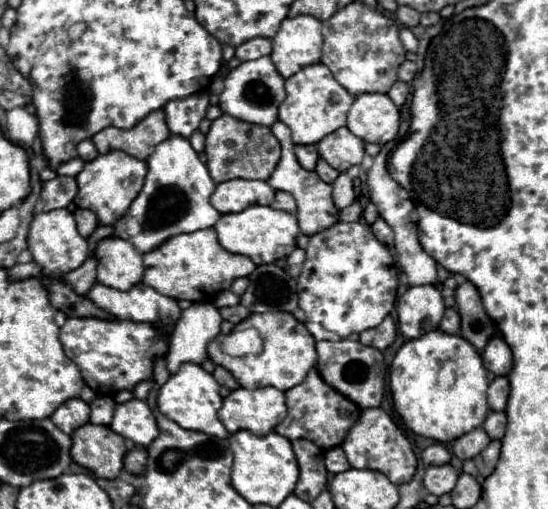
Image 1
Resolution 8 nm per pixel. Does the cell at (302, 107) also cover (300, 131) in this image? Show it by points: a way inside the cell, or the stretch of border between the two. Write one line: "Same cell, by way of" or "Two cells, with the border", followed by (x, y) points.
Same cell, by way of (302, 118)

